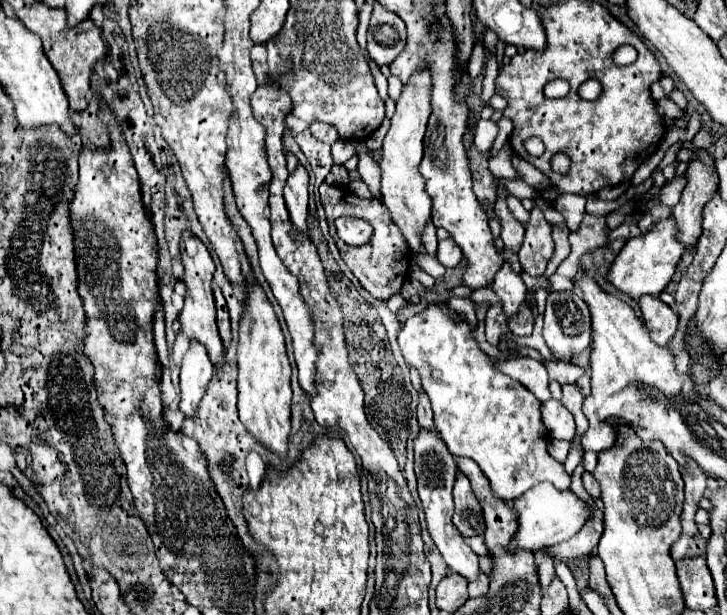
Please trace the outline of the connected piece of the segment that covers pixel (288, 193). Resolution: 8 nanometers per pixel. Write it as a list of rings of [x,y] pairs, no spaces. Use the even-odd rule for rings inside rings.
[[[299,163],[293,173],[287,177],[285,185],[285,203],[293,223],[293,235],[307,235],[307,185],[309,175]]]

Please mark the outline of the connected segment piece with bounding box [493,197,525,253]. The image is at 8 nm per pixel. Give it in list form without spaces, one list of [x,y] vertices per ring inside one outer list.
[[[499,197],[495,201],[495,207],[493,207],[495,215],[497,215],[497,221],[501,225],[501,239],[505,243],[507,249],[511,249],[513,253],[519,251],[521,243],[523,243],[523,235],[525,235],[525,227],[513,217],[513,213],[507,209],[507,203],[503,197]]]

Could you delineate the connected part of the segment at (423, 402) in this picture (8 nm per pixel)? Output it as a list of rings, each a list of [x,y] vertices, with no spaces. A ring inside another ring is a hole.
[[[421,391],[421,393],[419,393],[417,417],[419,417],[419,425],[421,425],[423,429],[435,429],[435,425],[433,425],[433,411],[431,411],[429,397],[425,395],[425,391]]]

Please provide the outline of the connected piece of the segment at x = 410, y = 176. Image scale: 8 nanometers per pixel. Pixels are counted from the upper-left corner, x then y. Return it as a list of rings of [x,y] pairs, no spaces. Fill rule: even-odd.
[[[421,69],[409,77],[403,85],[401,97],[397,99],[395,115],[391,117],[389,133],[383,141],[383,161],[381,167],[381,195],[383,205],[389,209],[393,223],[401,229],[413,253],[423,249],[421,233],[431,217],[431,199],[425,193],[425,181],[419,173],[419,163],[423,157],[423,135],[427,119],[431,115],[431,73]]]

